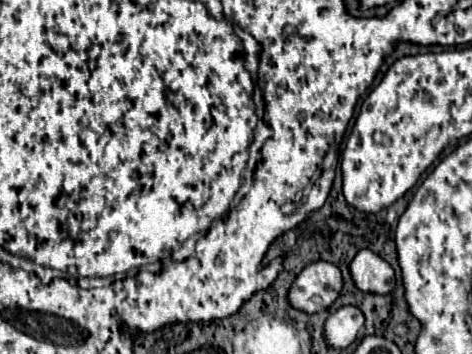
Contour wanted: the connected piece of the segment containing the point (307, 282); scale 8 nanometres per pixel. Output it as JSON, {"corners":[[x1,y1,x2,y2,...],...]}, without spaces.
{"corners":[[327,261,307,265,295,279,289,301,295,309,305,313,319,313,329,309,343,289,341,269]]}

